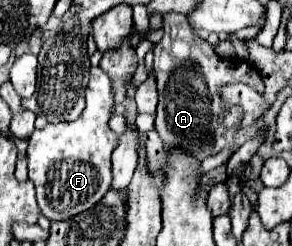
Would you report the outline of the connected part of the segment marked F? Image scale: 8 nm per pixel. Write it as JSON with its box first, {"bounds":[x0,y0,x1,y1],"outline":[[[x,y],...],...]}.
{"bounds":[28,67,118,221],"outline":[[[92,67],[90,69],[90,81],[86,89],[86,109],[84,113],[70,123],[58,123],[58,125],[46,125],[44,129],[36,129],[32,137],[28,139],[28,171],[30,171],[30,181],[36,187],[36,199],[40,213],[50,219],[50,221],[62,221],[68,217],[74,217],[82,211],[88,211],[96,201],[108,193],[110,183],[112,183],[112,169],[110,169],[110,155],[118,145],[118,135],[108,127],[108,121],[112,117],[112,107],[114,107],[114,91],[110,77],[100,69]]]}

